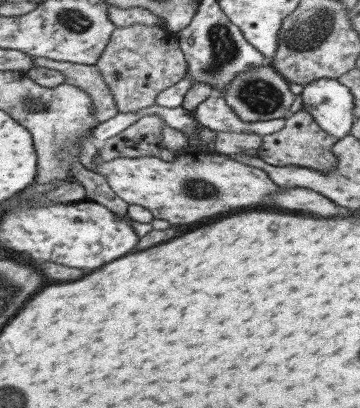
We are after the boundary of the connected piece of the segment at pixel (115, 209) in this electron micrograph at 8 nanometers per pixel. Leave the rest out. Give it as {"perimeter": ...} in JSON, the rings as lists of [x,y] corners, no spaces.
{"perimeter":[[[73,162],[73,166],[70,169],[70,176],[82,184],[84,192],[86,192],[85,200],[102,204],[116,218],[122,218],[126,214],[127,204],[113,194],[108,184],[106,184],[104,176],[85,169],[78,162]]]}

